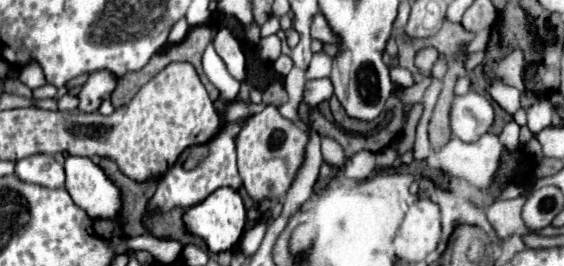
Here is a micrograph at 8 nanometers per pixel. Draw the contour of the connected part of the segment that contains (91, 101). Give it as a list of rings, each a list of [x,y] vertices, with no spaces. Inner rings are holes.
[[[98,70],[92,72],[88,82],[82,86],[78,98],[78,110],[82,112],[94,112],[100,104],[102,98],[108,98],[112,94],[112,90],[116,88],[116,76],[110,70]]]

